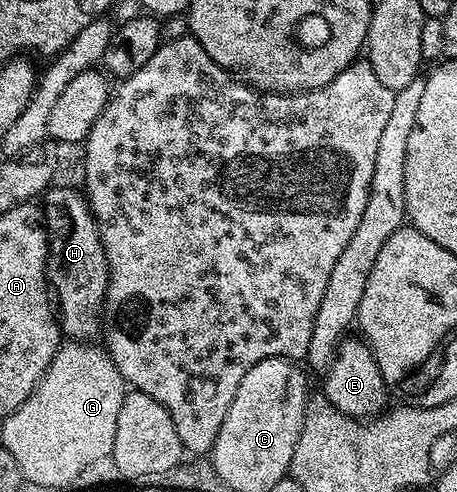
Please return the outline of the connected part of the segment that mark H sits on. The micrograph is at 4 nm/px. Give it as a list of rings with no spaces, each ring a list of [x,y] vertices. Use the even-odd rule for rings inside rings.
[[[54,186],[45,193],[44,223],[48,237],[46,278],[56,301],[59,325],[74,342],[90,342],[100,332],[100,309],[106,296],[106,255],[98,237],[98,227],[81,191]]]

